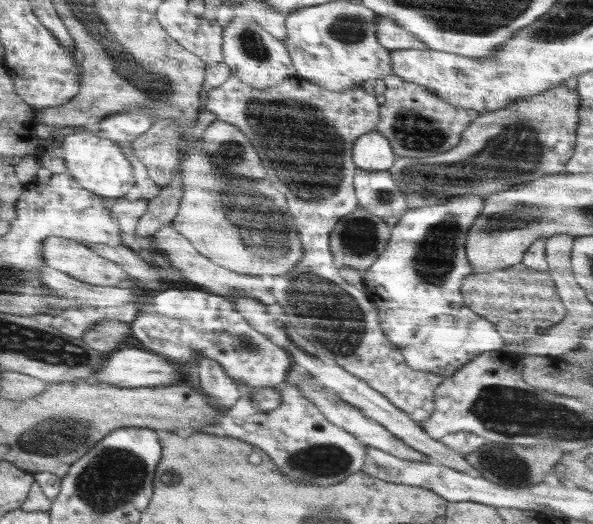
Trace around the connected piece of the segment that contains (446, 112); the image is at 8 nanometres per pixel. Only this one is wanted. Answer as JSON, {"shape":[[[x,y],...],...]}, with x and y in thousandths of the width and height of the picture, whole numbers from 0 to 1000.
{"shape":[[[663,147],[646,155],[651,162],[649,191],[639,202],[634,250],[658,269],[661,290],[669,300],[710,303],[759,288],[776,271],[786,242],[809,219],[803,208],[776,206],[752,195],[718,166],[669,155]]]}

